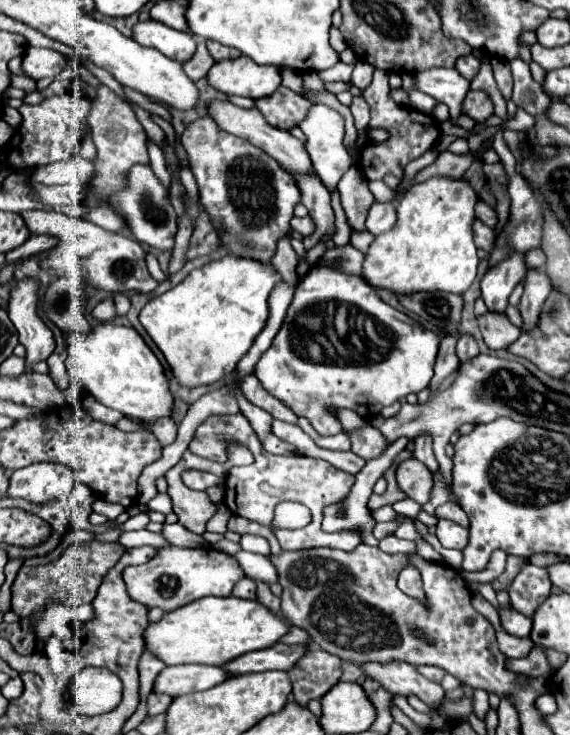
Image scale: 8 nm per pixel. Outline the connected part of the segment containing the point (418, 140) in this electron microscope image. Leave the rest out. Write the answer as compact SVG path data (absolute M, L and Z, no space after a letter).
M375 70L373 74L373 82L369 84L369 88L363 90L363 96L367 100L367 104L371 106L371 128L383 128L389 132L389 140L385 142L367 142L361 150L359 150L359 166L365 174L367 180L383 180L383 176L393 174L397 178L403 176L403 168L407 166L407 162L423 156L427 150L431 150L435 146L435 140L439 138L439 124L435 124L433 116L427 116L419 110L411 110L411 108L403 108L399 104L395 104L389 96L389 82L387 82L387 72L383 70Z

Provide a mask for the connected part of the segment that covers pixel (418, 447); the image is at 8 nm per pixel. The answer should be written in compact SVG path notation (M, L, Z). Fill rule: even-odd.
M417 436L413 442L415 442L413 456L415 456L417 460L421 460L431 472L435 472L439 464L437 464L433 452L431 452L431 440L427 440L427 436Z

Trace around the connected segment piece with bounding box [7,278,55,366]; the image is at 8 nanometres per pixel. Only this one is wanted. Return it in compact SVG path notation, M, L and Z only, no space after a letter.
M23 278L11 284L7 312L19 332L19 342L27 348L25 366L37 360L45 360L55 350L53 332L37 314L37 300L39 300L37 280Z

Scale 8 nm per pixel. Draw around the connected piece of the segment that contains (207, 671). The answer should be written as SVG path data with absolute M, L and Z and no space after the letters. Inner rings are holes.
M200 664L167 666L155 678L153 692L165 692L175 698L179 694L213 688L225 678L229 678L229 674L221 667Z

